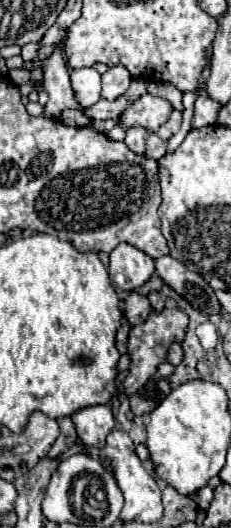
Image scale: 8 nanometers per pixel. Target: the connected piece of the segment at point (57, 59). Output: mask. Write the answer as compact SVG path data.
M55 45L53 53L41 61L25 62L24 68L33 71L41 67L43 69L43 89L49 93L49 101L45 105L45 117L59 117L63 109L79 109L85 111L75 99L75 93L71 89L69 79L69 67L65 61L65 55L61 51L61 45Z

